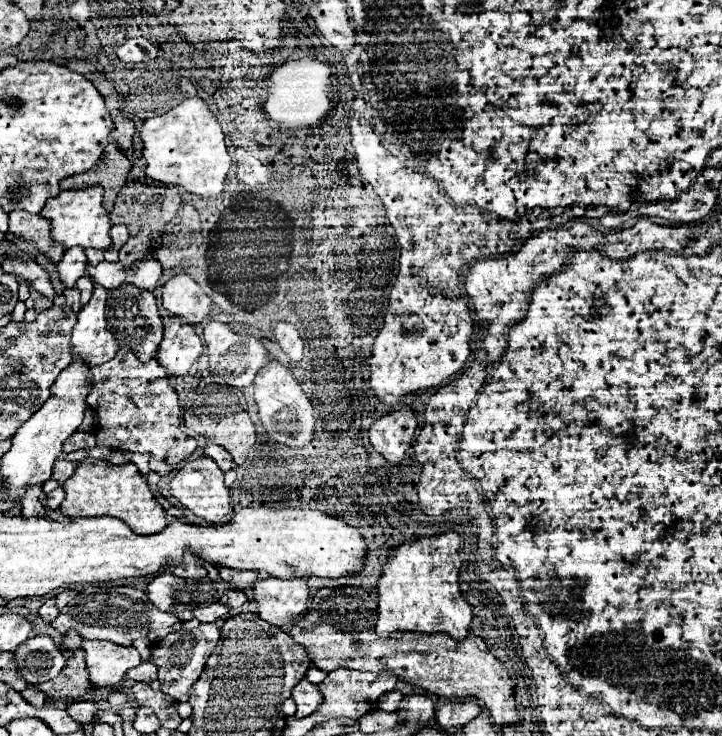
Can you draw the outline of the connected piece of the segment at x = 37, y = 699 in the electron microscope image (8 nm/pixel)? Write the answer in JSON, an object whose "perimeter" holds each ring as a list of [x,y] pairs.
{"perimeter":[[[28,685],[28,687],[22,691],[22,697],[24,697],[28,703],[32,703],[34,707],[42,707],[42,705],[46,703],[46,695],[44,695],[38,687],[34,687],[34,685]]]}

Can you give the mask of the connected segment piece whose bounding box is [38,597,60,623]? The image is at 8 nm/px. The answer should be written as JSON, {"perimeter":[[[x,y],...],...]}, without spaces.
{"perimeter":[[[52,597],[52,599],[48,599],[48,601],[40,607],[40,611],[38,611],[38,615],[40,615],[44,621],[48,621],[48,623],[50,623],[50,621],[54,621],[54,619],[58,617],[58,613],[60,613],[60,611],[58,611],[58,607],[56,607],[54,597]]]}

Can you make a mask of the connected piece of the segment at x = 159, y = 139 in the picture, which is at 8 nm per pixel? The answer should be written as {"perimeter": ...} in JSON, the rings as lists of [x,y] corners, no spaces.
{"perimeter":[[[200,97],[186,99],[172,111],[144,121],[140,139],[144,143],[144,159],[148,163],[146,175],[150,179],[166,185],[180,185],[188,193],[200,197],[212,197],[222,191],[224,177],[230,167],[230,161],[226,159],[224,133],[218,119],[204,101],[200,101]]]}

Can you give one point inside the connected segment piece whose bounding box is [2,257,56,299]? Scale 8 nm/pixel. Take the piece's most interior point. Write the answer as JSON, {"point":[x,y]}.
{"point":[30,271]}

